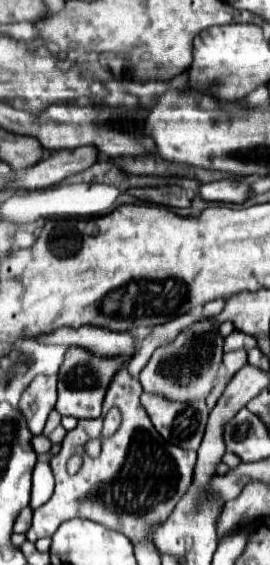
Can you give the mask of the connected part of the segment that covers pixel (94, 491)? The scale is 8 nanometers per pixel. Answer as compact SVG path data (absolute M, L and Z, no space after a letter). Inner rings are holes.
M122 368L108 388L102 416L96 420L80 420L78 426L64 436L60 452L48 462L56 480L56 490L44 506L34 510L30 530L26 532L30 542L52 536L62 522L72 518L88 518L110 530L114 528L130 542L150 542L150 526L158 526L158 522L164 522L170 516L174 506L180 502L180 496L192 484L192 462L196 462L196 452L164 442L164 438L154 430L146 410L142 410L140 394L140 382ZM110 406L120 408L122 426L114 436L102 438L102 452L98 458L88 458L88 454L84 454L84 444L102 436L102 420ZM72 454L84 458L82 470L76 476L66 472L66 460Z

